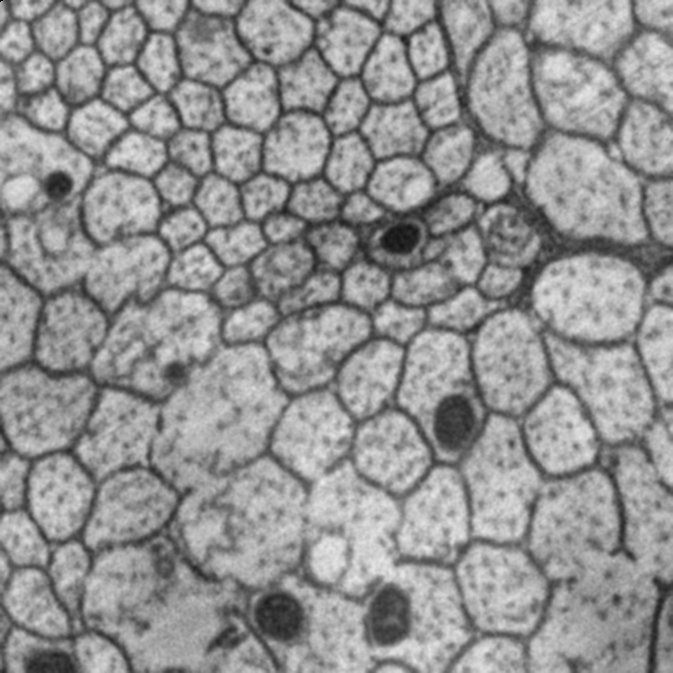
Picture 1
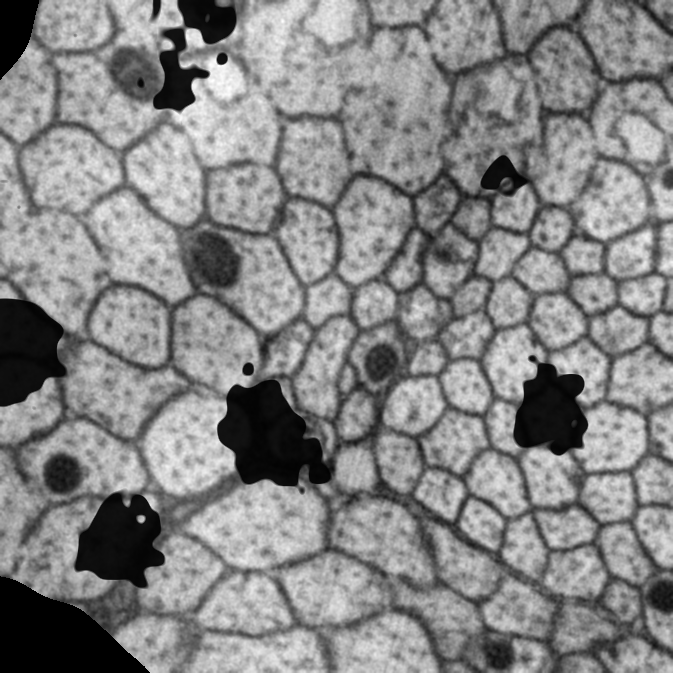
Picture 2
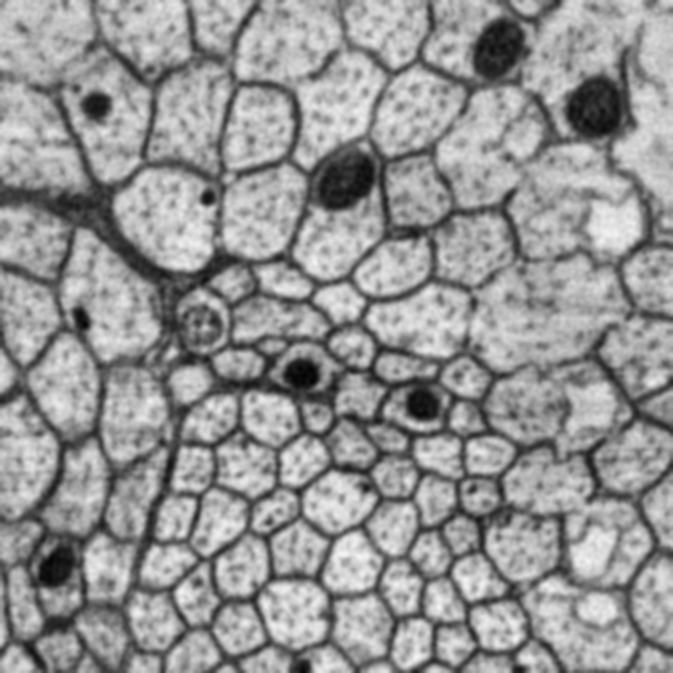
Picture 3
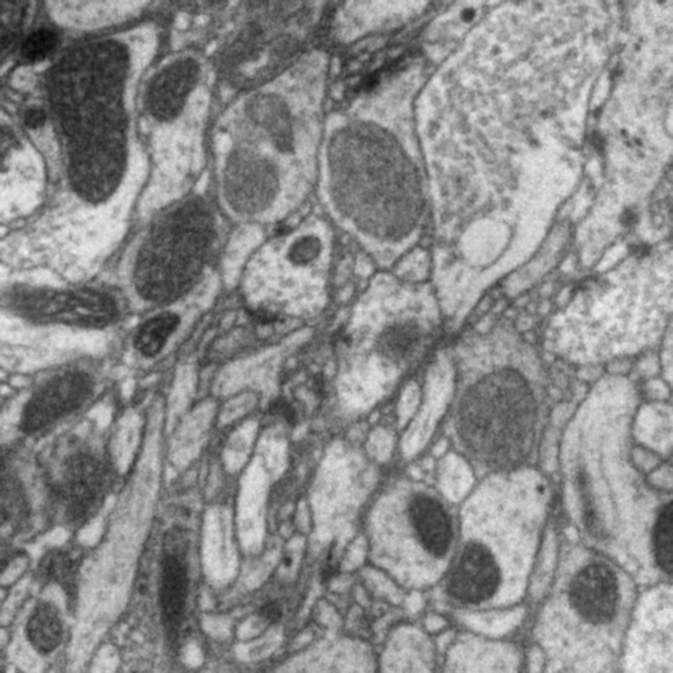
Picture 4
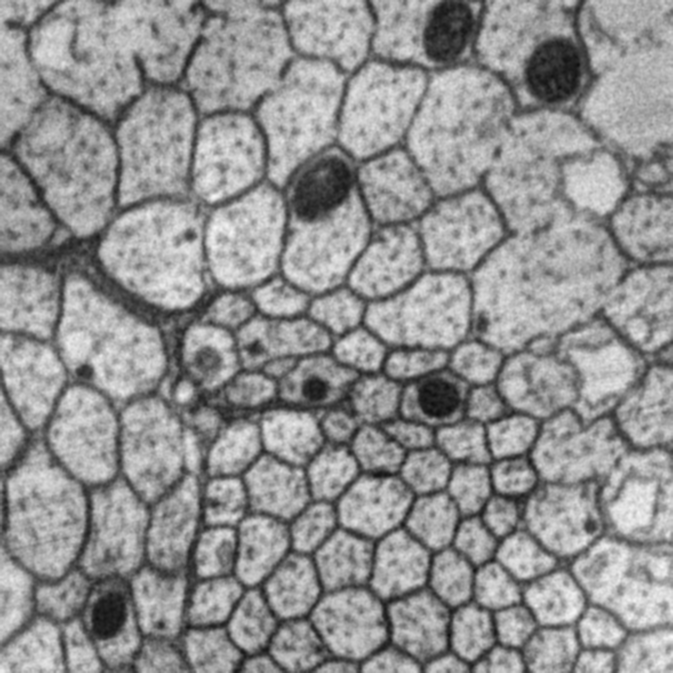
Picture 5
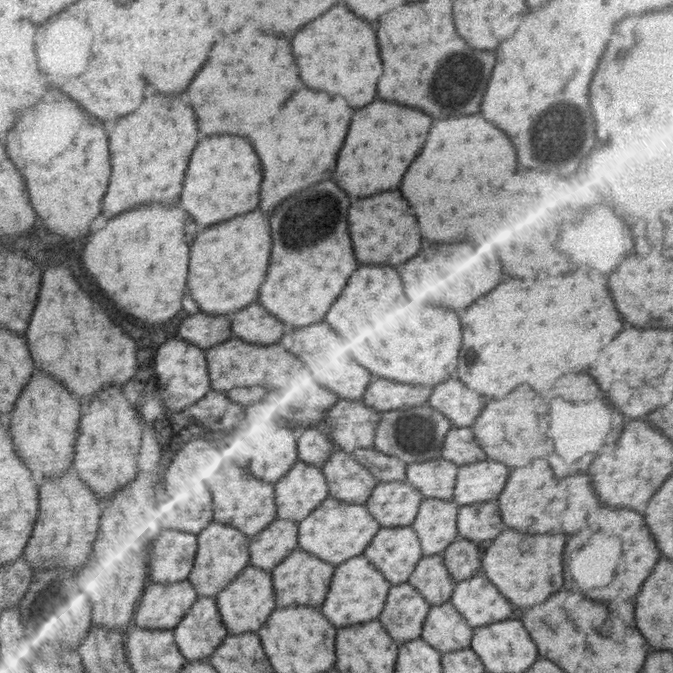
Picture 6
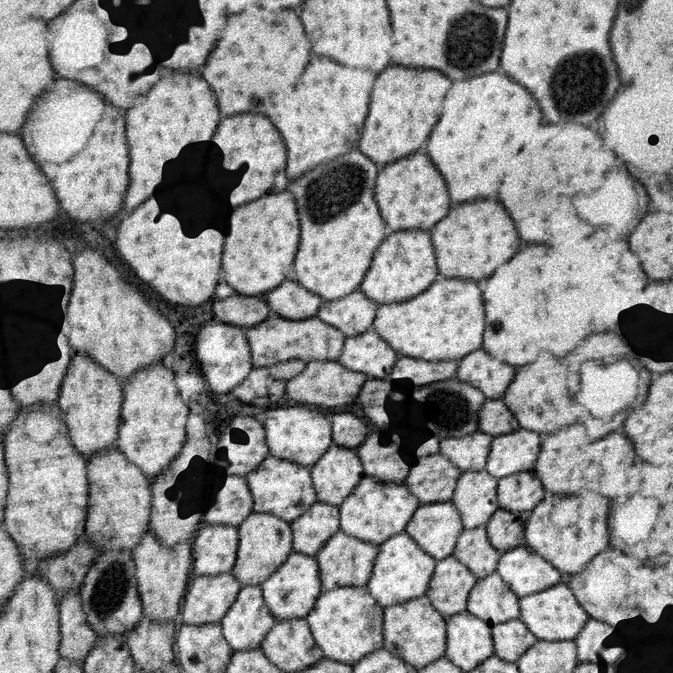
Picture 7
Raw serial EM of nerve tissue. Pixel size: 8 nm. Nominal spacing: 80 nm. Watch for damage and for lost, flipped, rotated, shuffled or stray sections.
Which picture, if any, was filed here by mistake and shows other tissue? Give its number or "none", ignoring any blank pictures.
4

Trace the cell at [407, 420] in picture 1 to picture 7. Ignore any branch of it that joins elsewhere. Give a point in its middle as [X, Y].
[413, 194]

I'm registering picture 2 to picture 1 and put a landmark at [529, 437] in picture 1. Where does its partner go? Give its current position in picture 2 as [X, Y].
[153, 302]

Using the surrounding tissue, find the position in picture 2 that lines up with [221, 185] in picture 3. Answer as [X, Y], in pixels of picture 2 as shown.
[176, 377]

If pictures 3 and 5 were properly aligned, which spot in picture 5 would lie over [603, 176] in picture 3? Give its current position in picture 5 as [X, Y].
[574, 140]

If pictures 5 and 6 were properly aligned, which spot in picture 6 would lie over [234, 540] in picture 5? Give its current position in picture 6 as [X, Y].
[193, 550]

